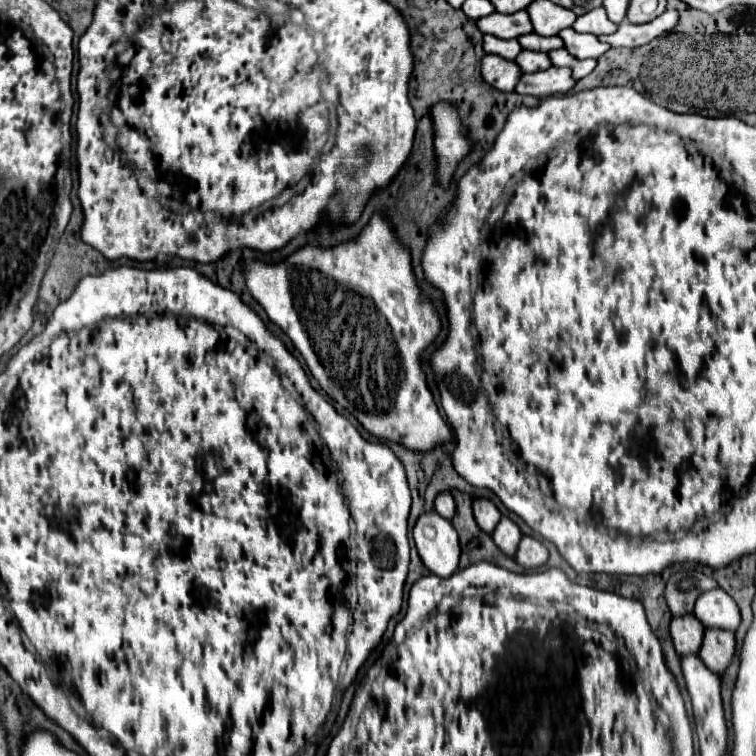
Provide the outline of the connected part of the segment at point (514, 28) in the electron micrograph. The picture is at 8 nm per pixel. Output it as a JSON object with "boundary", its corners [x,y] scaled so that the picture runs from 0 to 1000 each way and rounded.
{"boundary":[[[687,13],[681,19],[652,16],[642,24],[634,24],[628,32],[639,45],[649,45],[649,48],[657,48],[665,53],[687,50],[689,45],[700,45],[705,40],[702,26],[697,24],[694,13]]]}

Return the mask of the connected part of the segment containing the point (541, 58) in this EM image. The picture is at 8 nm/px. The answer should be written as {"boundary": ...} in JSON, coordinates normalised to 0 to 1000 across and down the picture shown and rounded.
{"boundary":[[[689,66],[681,77],[681,85],[689,90],[689,95],[710,95],[729,90],[729,82],[721,69],[702,69],[702,66]]]}

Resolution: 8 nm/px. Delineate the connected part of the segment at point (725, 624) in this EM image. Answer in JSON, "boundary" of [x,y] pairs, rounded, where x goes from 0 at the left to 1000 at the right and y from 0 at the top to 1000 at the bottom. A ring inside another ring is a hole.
{"boundary":[[[951,778],[927,786],[919,796],[917,812],[933,831],[972,836],[978,828],[978,807],[972,796],[967,796],[967,788]]]}

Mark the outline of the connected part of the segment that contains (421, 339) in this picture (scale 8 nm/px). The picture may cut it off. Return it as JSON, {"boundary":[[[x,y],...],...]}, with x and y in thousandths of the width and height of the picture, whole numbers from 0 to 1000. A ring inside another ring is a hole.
{"boundary":[[[493,283],[478,312],[467,320],[448,323],[446,333],[443,328],[425,331],[403,325],[372,349],[324,347],[324,376],[356,423],[388,450],[425,513],[462,542],[485,571],[560,598],[597,582],[597,569],[581,550],[554,481],[557,466],[578,447],[583,429],[570,399],[552,384],[541,331],[522,317],[522,307],[507,286]]]}

